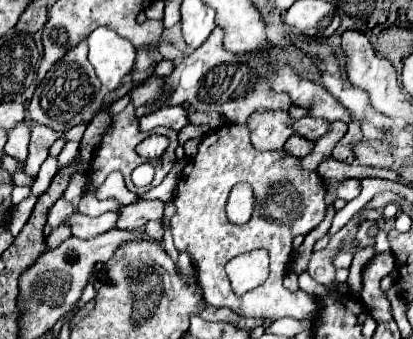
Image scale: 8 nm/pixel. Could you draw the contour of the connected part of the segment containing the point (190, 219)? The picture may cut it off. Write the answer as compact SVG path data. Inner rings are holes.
M226 123L214 131L210 131L208 135L202 137L200 147L196 157L192 157L188 161L188 165L182 171L180 183L178 183L178 195L174 199L176 203L176 215L172 217L172 235L174 235L174 245L178 251L186 251L194 265L196 265L196 279L198 285L204 291L204 299L214 305L214 307L228 307L234 309L234 313L242 315L242 317L252 317L252 319L282 319L282 317L294 317L294 319L312 319L318 303L312 303L312 297L302 293L302 291L288 291L282 285L282 279L286 275L286 267L292 261L292 239L296 235L306 235L308 231L312 231L314 227L318 227L324 219L326 213L326 203L324 203L324 195L326 195L326 187L320 179L320 175L316 171L306 171L300 165L300 159L294 155L288 155L286 151L278 149L278 151L258 151L250 145L250 129L248 125L234 125L234 123ZM236 183L250 183L254 197L258 201L258 205L254 205L254 213L252 219L246 225L232 225L226 219L224 213L224 203L228 199L230 189ZM252 249L268 249L270 253L270 275L264 281L264 285L260 285L258 289L244 293L242 297L238 297L232 287L230 281L226 277L224 265L244 253L244 251L252 251Z

